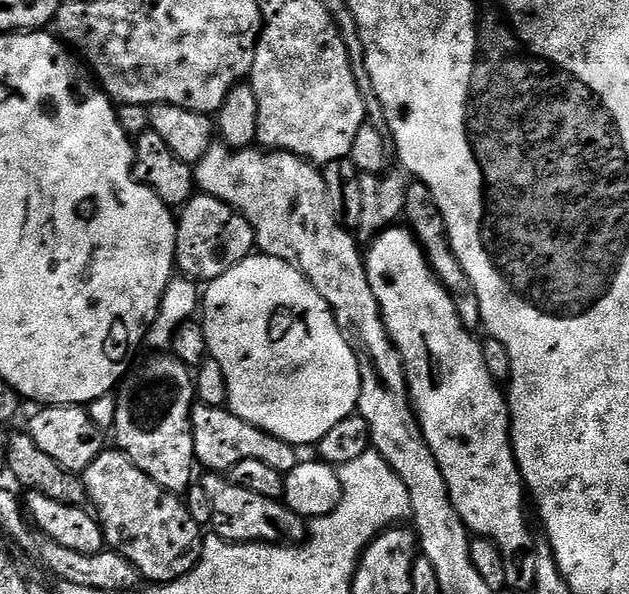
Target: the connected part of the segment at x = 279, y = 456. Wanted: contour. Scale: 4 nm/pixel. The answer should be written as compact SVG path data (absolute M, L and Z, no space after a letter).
M196 404L191 411L191 430L195 460L204 470L212 473L223 475L245 459L261 459L261 463L273 467L273 471L285 475L293 471L293 467L297 467L301 460L300 454L295 454L298 453L296 446L253 427L253 423L245 423L245 419L241 419L227 407L218 409Z

